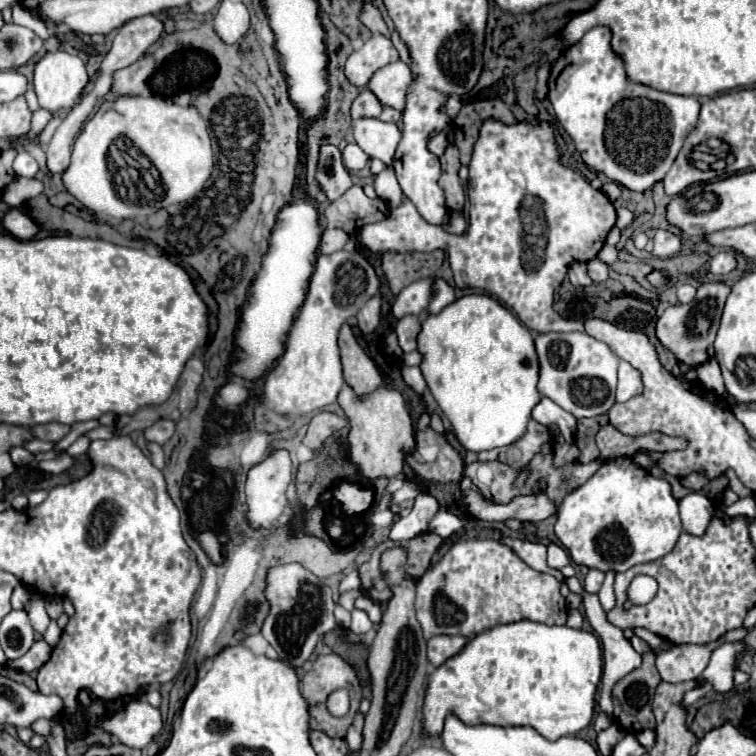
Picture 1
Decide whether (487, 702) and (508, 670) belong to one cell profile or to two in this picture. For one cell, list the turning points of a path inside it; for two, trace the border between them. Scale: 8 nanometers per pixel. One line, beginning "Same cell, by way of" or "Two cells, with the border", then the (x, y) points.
Same cell, by way of (498, 688)

